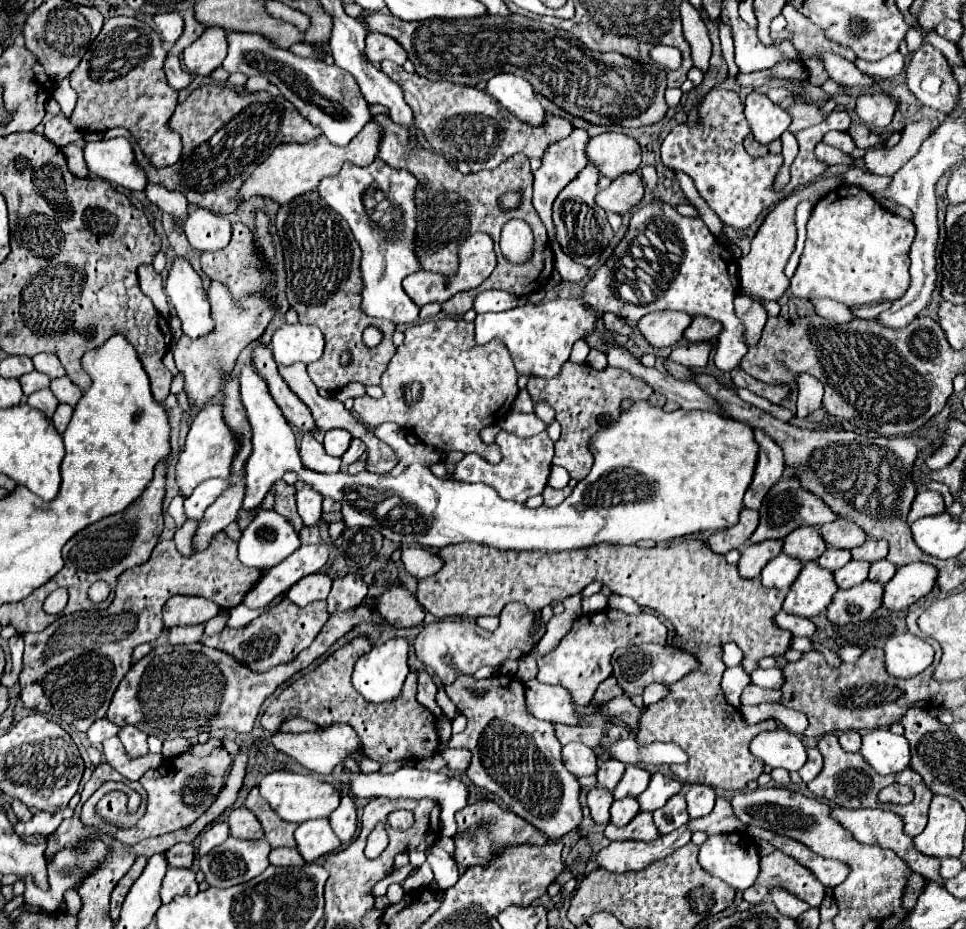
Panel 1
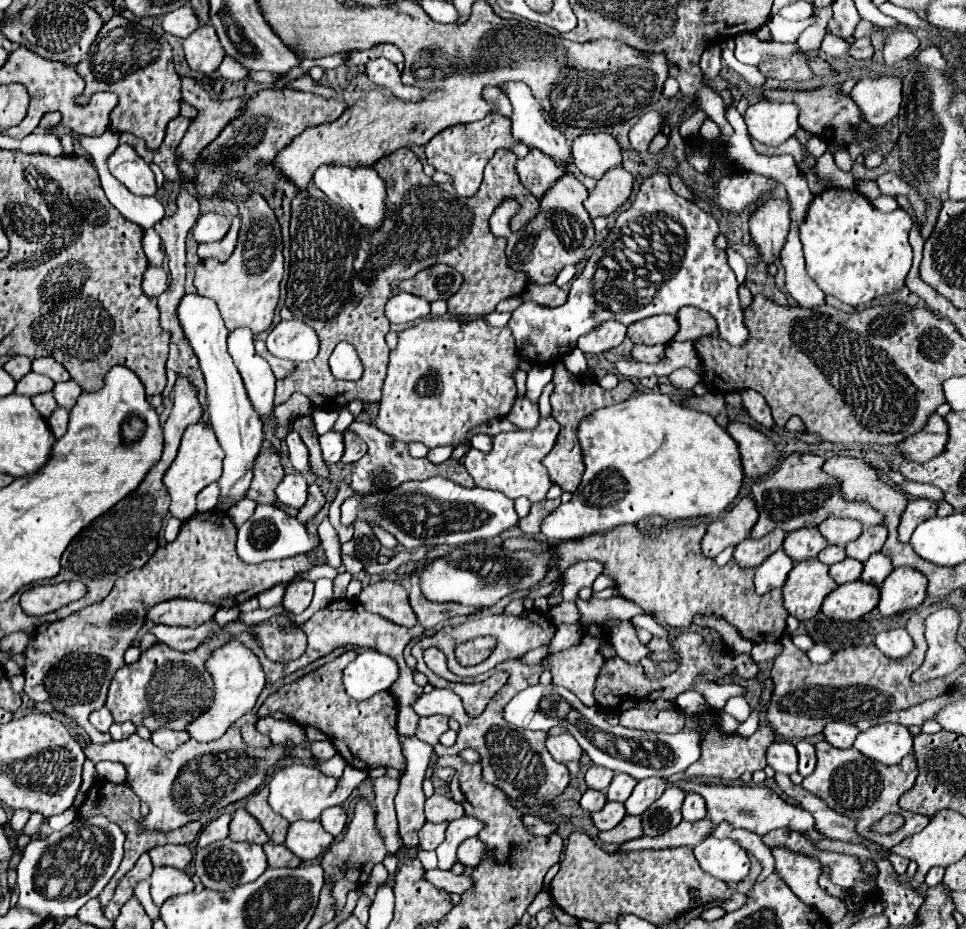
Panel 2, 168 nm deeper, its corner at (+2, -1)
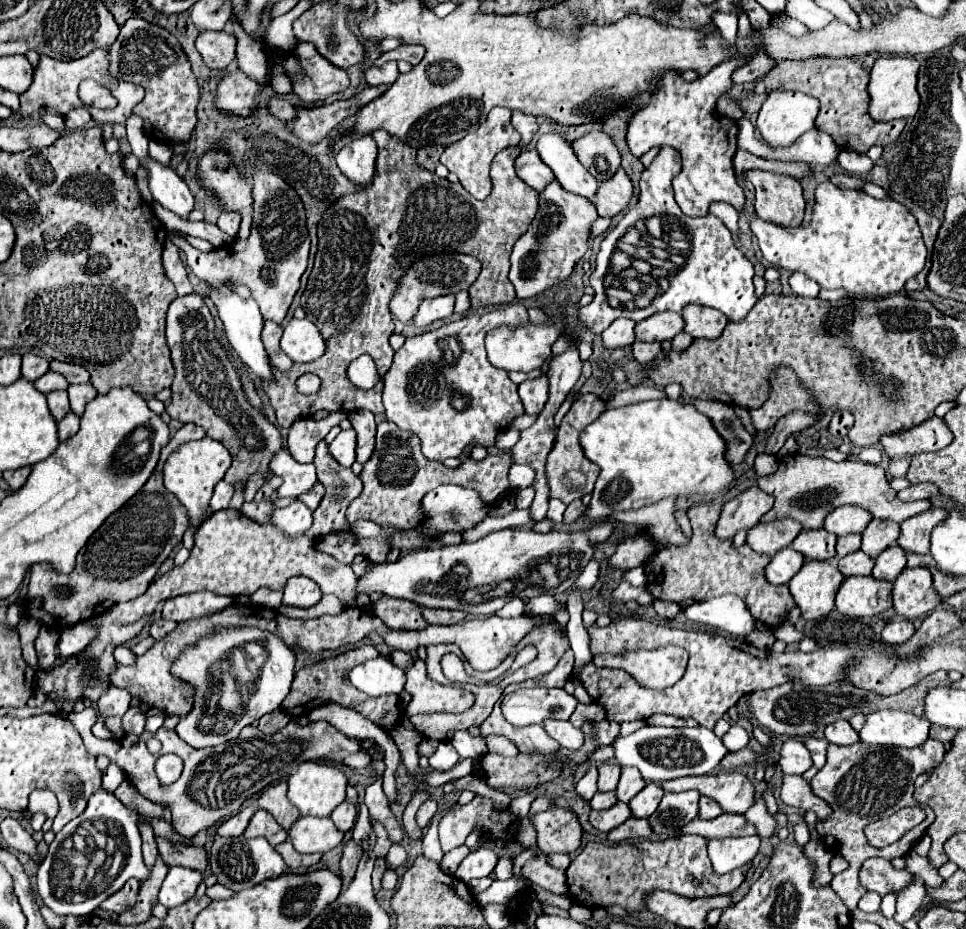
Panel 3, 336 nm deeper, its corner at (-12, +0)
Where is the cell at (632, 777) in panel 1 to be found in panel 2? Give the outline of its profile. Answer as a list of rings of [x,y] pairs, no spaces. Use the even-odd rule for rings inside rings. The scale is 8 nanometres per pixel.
[[[625,773],[615,775],[615,779],[607,787],[607,801],[621,801],[623,803],[631,795],[635,785],[637,785],[637,781],[633,777],[629,777]]]

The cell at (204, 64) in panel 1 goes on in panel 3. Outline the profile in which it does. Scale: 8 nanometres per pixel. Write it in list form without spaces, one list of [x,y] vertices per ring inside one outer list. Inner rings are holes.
[[[201,32],[195,40],[195,48],[199,50],[205,66],[213,70],[225,70],[235,58],[237,38],[231,32]]]

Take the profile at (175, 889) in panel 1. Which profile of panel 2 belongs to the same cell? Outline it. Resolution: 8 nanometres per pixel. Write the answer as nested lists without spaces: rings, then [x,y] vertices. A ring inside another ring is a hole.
[[[155,867],[149,877],[149,883],[151,883],[151,897],[157,907],[161,907],[169,897],[189,893],[195,887],[185,871],[173,867]]]

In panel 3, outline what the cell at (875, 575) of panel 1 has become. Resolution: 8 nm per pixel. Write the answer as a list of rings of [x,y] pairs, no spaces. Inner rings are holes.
[[[897,544],[885,548],[881,552],[879,558],[875,558],[875,568],[873,568],[873,576],[881,578],[881,580],[895,580],[903,570],[905,570],[905,550]]]

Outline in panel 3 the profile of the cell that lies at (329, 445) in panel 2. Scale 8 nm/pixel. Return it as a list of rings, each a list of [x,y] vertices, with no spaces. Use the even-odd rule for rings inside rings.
[[[343,430],[335,436],[335,440],[329,444],[331,456],[345,468],[349,468],[355,462],[355,430]]]

